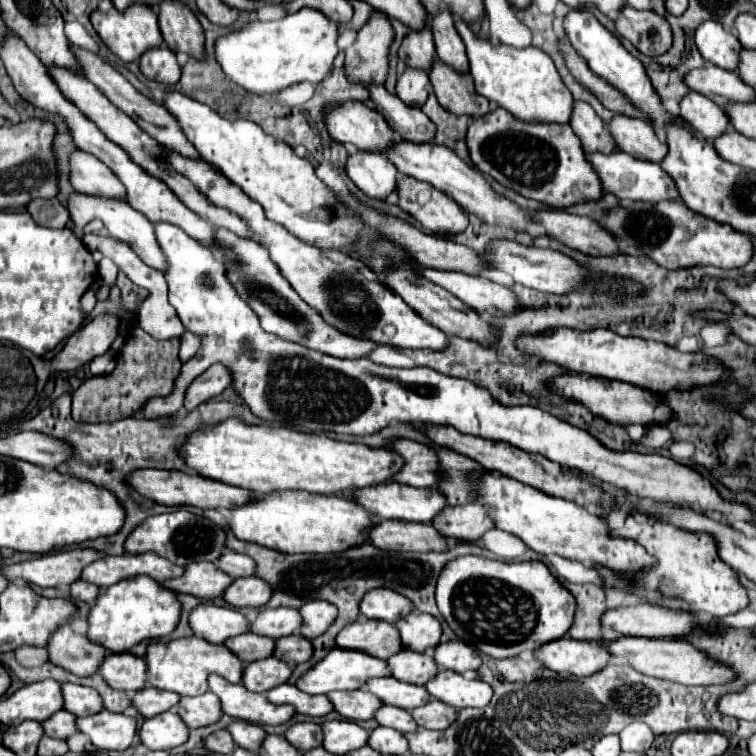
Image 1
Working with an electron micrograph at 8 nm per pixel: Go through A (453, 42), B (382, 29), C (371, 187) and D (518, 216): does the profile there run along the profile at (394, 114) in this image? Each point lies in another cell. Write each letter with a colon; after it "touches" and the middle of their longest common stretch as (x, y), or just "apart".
A: apart
B: touches (375, 82)
C: apart
D: touches (414, 142)

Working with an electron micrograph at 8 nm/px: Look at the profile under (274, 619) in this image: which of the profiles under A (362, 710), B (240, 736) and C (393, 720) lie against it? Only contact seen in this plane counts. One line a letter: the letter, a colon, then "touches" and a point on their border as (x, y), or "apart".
A: apart
B: apart
C: apart

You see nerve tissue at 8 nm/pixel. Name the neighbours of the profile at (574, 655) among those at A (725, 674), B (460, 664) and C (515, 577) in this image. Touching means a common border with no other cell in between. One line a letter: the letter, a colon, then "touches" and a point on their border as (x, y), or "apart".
A: touches (606, 650)
B: apart
C: touches (549, 642)

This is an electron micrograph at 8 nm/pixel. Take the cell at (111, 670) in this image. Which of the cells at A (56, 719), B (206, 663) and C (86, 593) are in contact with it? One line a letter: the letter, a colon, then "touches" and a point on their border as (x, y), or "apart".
A: apart
B: touches (146, 670)
C: apart

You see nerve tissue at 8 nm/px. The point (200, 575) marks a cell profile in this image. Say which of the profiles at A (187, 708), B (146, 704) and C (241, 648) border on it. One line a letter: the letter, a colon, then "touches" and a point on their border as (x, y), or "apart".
A: apart
B: apart
C: apart

